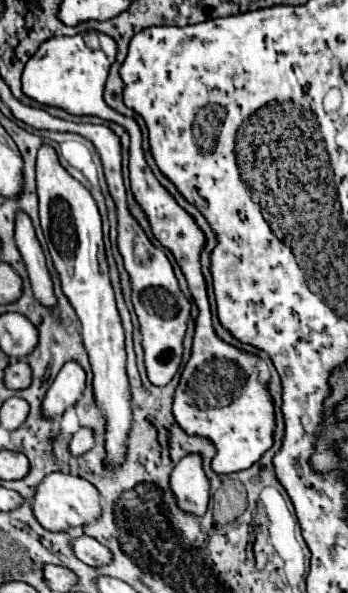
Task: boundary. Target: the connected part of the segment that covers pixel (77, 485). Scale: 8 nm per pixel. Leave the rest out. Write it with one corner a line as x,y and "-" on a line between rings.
51,473
47,475
37,491
35,491
35,501
33,501
33,513
37,521
49,529
49,531
69,531
69,529
81,529
93,521
99,519
101,513
101,497
95,485
91,485
83,477
73,477
67,473

